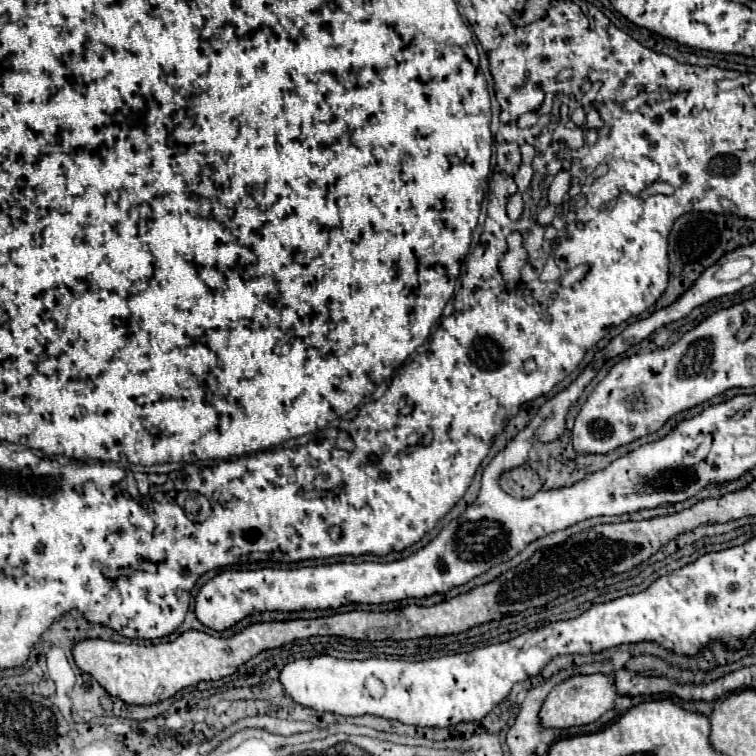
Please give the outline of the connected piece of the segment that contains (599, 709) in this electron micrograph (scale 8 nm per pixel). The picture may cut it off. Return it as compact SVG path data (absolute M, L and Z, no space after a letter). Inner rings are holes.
M574 674L566 678L562 684L558 684L546 698L540 718L544 726L552 728L568 728L568 726L582 726L598 720L602 714L614 708L614 702L618 698L616 680L608 674Z

